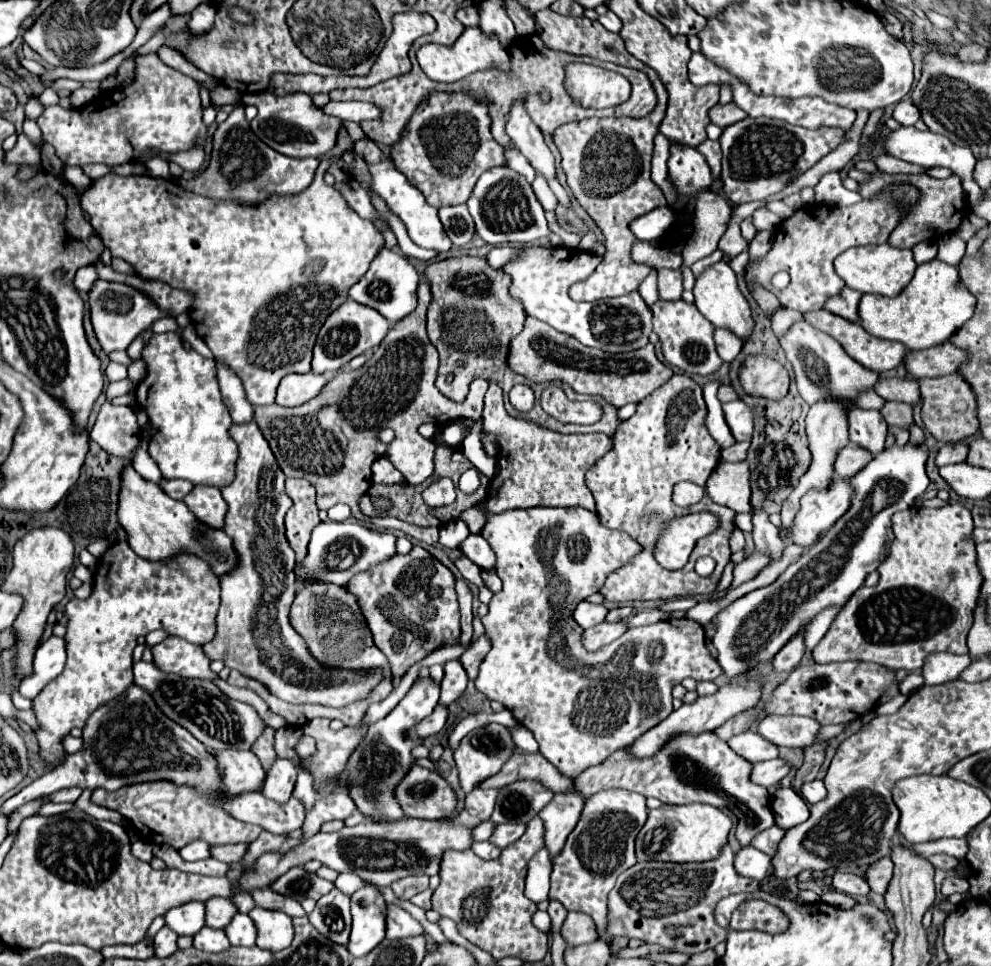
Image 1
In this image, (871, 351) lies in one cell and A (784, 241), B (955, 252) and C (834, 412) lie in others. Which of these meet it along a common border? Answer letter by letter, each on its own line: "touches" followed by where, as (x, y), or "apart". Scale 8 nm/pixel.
A: touches (814, 310)
B: apart
C: apart

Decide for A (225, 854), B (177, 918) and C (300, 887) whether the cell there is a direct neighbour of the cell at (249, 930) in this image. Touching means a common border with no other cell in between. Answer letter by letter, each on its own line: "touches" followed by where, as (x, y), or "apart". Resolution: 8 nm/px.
A: apart
B: apart
C: apart

